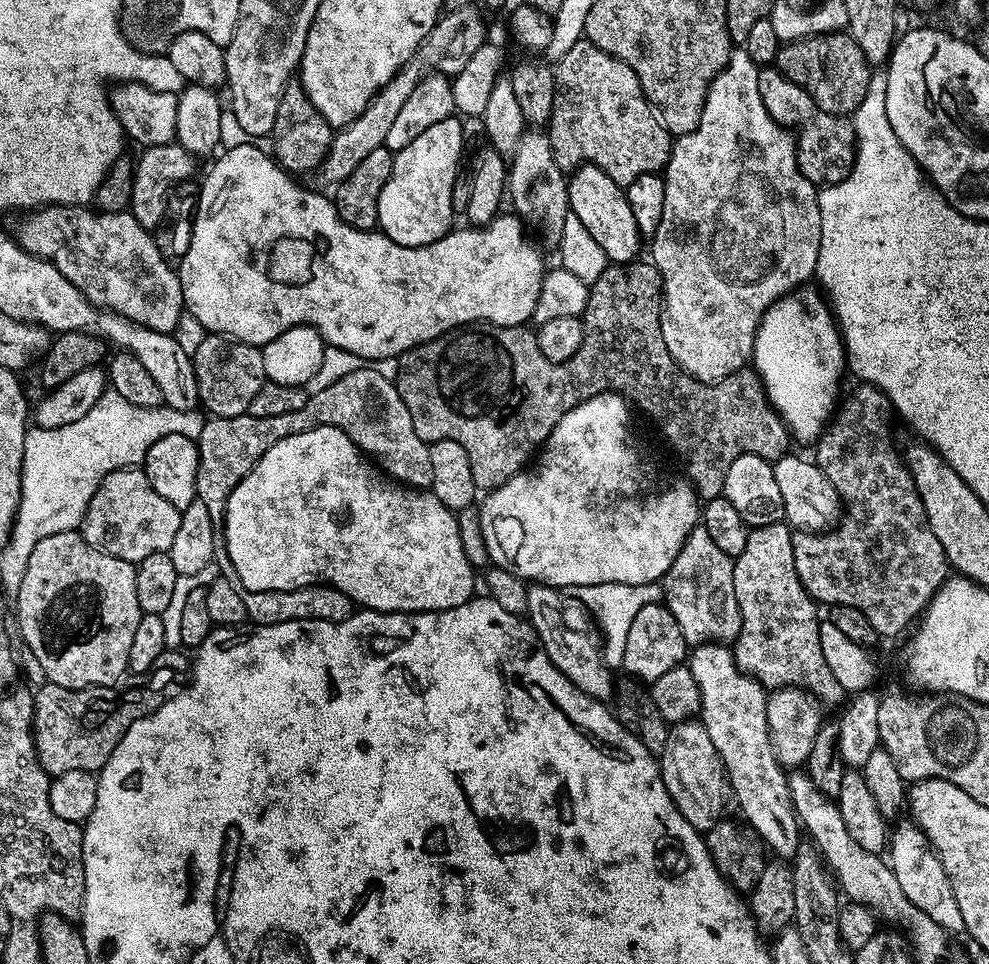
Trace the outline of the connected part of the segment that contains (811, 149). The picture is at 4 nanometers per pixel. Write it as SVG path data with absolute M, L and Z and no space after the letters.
M775 66L760 68L758 94L762 94L762 102L774 122L794 129L796 161L810 183L817 186L837 184L852 171L856 163L856 129L851 119L832 116L822 110L810 93L790 82L790 78L783 76Z

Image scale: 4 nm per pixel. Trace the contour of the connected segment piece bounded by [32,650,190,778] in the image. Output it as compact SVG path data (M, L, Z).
M166 650L154 658L151 672L125 679L110 688L67 688L41 683L32 701L32 736L36 739L36 757L49 777L66 774L66 770L99 773L110 754L114 754L114 746L118 746L122 734L138 718L154 714L168 699L173 691L172 672L189 671L189 657L183 654L180 650Z

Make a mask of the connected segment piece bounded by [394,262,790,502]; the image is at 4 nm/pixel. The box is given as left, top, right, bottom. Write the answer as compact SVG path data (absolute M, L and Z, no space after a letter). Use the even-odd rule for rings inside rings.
M633 262L630 264L614 264L609 263L603 274L591 284L588 290L588 305L582 317L584 322L584 333L582 334L582 346L578 346L578 354L574 354L574 358L570 358L566 362L550 362L550 358L546 358L546 354L542 354L542 350L538 350L538 342L536 341L535 331L531 327L515 324L514 326L498 326L497 324L489 324L487 326L472 326L467 330L453 330L444 333L443 336L434 338L425 344L418 344L415 348L411 348L399 357L400 365L398 366L398 374L394 381L398 394L402 398L402 402L406 402L406 410L410 410L410 422L414 422L414 434L418 434L418 438L422 438L425 444L430 445L439 440L453 440L458 442L458 446L462 446L462 450L466 450L467 457L470 458L470 471L474 474L474 482L477 489L491 490L502 486L508 479L515 476L533 459L534 453L547 441L549 434L554 430L554 426L558 426L558 422L562 422L562 418L570 410L574 410L574 406L578 406L582 402L586 402L590 398L594 398L603 392L617 392L619 396L623 396L629 405L637 413L645 412L653 425L659 429L662 425L668 424L668 432L670 438L666 441L667 447L673 453L676 453L682 446L698 446L700 452L696 456L696 452L690 452L692 456L692 464L683 464L683 471L686 473L687 479L693 488L696 489L697 496L701 501L707 502L713 500L716 496L721 495L726 482L726 470L730 470L730 466L734 466L734 458L744 456L750 452L750 440L746 440L746 436L740 430L746 430L744 426L752 426L756 422L756 446L753 453L762 457L764 460L774 462L777 458L785 455L789 451L790 433L783 418L772 409L772 405L768 403L768 395L764 392L764 386L758 386L760 376L757 374L755 367L745 366L739 368L734 374L730 374L726 379L717 381L715 384L704 384L700 380L695 380L689 372L683 372L670 354L670 350L666 350L666 342L662 338L662 322L660 314L664 303L664 283L660 277L660 271L656 265L651 262Z

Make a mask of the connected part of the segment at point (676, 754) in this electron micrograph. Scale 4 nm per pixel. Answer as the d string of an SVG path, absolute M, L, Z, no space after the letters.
M694 718L684 720L673 725L668 732L658 760L663 785L666 786L666 792L670 794L679 813L701 834L706 834L723 817L727 772L703 721Z

